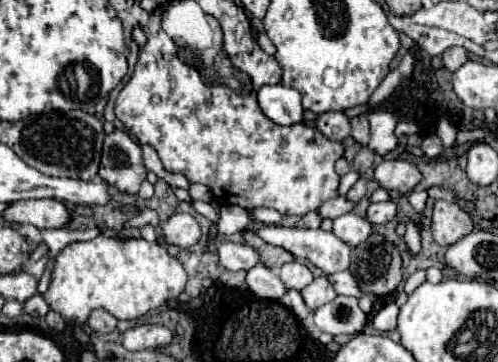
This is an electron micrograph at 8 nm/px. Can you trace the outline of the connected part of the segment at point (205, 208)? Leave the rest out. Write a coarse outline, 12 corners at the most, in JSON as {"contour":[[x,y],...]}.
{"contour":[[191,201],[193,209],[211,221],[217,221],[217,211],[203,201]]}

